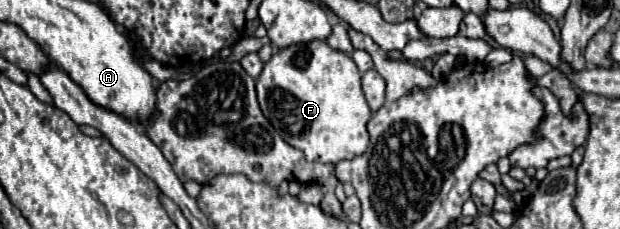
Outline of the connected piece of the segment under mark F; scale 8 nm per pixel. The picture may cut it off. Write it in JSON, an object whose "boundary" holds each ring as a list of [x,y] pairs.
{"boundary":[[[312,41],[280,49],[256,81],[264,117],[280,137],[300,149],[308,161],[340,163],[362,155],[368,147],[366,125],[372,111],[360,87],[360,73],[350,55],[334,51],[326,41]]]}

